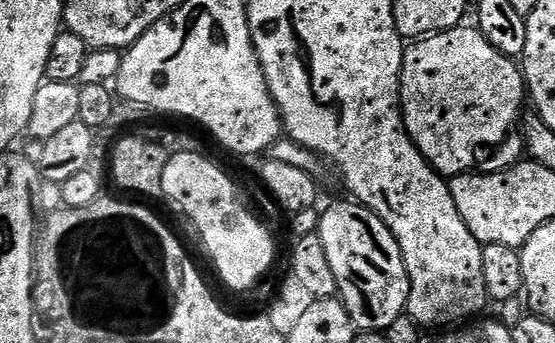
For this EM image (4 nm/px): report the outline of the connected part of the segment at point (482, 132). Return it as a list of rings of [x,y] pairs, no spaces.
[[[457,27],[448,29],[445,33],[433,33],[427,37],[413,40],[411,44],[405,48],[404,62],[402,63],[402,75],[400,76],[400,111],[404,114],[404,126],[410,135],[410,139],[418,147],[418,151],[426,160],[432,164],[432,168],[445,178],[451,179],[459,177],[461,173],[497,173],[503,169],[508,169],[511,165],[517,164],[525,156],[523,136],[516,135],[513,141],[504,141],[508,137],[508,132],[512,128],[517,128],[518,122],[522,117],[522,110],[526,105],[526,86],[524,84],[524,74],[521,66],[515,60],[506,55],[502,55],[491,43],[485,39],[479,31],[479,28],[464,29],[465,27]]]

